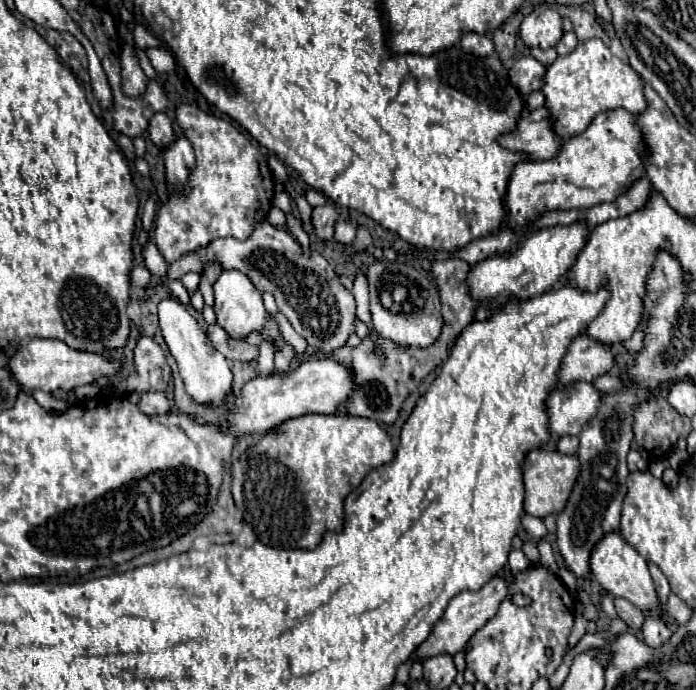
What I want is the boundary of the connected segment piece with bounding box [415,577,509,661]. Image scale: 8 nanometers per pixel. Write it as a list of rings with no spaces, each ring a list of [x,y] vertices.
[[[493,577],[487,585],[483,585],[479,591],[463,591],[459,593],[457,597],[451,599],[449,607],[445,609],[443,617],[439,619],[439,623],[435,623],[431,635],[415,649],[415,655],[417,655],[417,661],[425,661],[429,657],[435,657],[435,655],[455,655],[459,651],[465,649],[467,641],[471,639],[471,635],[483,627],[483,623],[487,623],[487,619],[491,619],[497,609],[499,609],[499,603],[505,599],[509,591],[509,585],[507,581],[503,581],[501,577]]]

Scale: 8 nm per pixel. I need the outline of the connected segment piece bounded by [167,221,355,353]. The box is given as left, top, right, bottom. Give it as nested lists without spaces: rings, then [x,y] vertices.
[[[263,221],[255,227],[249,239],[213,239],[207,247],[199,247],[195,255],[183,255],[175,263],[167,265],[169,279],[181,279],[185,273],[203,271],[203,263],[219,263],[223,269],[237,269],[245,273],[259,291],[273,293],[279,311],[291,321],[293,329],[315,349],[329,353],[347,343],[347,337],[353,333],[355,321],[355,301],[351,291],[347,291],[341,283],[329,261],[311,251],[305,255],[301,245],[279,227],[273,227],[269,221]]]

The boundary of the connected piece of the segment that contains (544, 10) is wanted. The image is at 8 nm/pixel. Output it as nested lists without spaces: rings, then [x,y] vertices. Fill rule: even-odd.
[[[537,5],[523,19],[519,27],[519,35],[529,49],[531,47],[549,49],[549,47],[555,47],[563,35],[561,23],[563,19],[557,13],[557,9],[553,9],[551,5]]]

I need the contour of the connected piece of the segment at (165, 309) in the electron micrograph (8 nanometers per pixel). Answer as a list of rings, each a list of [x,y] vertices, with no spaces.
[[[163,299],[157,303],[157,311],[159,311],[159,325],[161,325],[161,333],[165,337],[165,343],[171,351],[171,355],[175,357],[181,377],[185,381],[185,389],[187,393],[197,401],[197,403],[213,403],[213,405],[221,405],[231,389],[231,369],[227,359],[213,347],[213,343],[209,341],[205,327],[177,301],[177,299]]]

